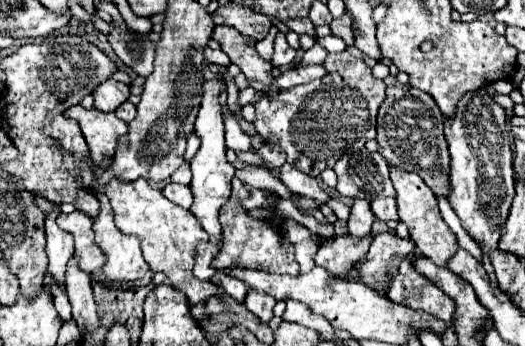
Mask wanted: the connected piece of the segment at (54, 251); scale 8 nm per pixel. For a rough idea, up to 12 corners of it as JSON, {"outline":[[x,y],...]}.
{"outline":[[43,197],[35,203],[47,213],[49,273],[65,287],[73,237],[55,223],[59,211]]}

